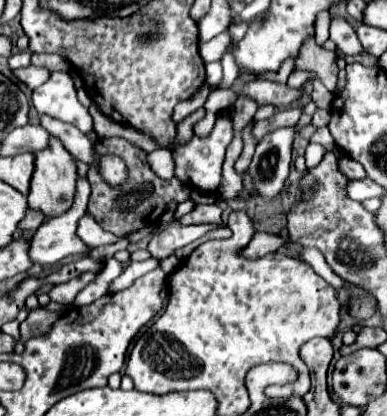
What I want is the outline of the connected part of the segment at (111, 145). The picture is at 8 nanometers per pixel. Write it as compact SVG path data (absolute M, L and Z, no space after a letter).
M122 137L98 139L94 145L94 151L98 155L118 155L126 163L126 169L128 169L126 183L122 183L120 187L116 188L109 186L94 167L88 169L91 186L88 211L92 213L92 217L104 231L110 231L110 233L122 237L122 235L138 231L146 225L154 225L158 221L158 217L166 211L168 203L172 203L172 201L182 203L190 197L190 189L182 181L164 181L158 175L154 175L154 171L146 163L146 151L134 147L130 141L126 141Z

